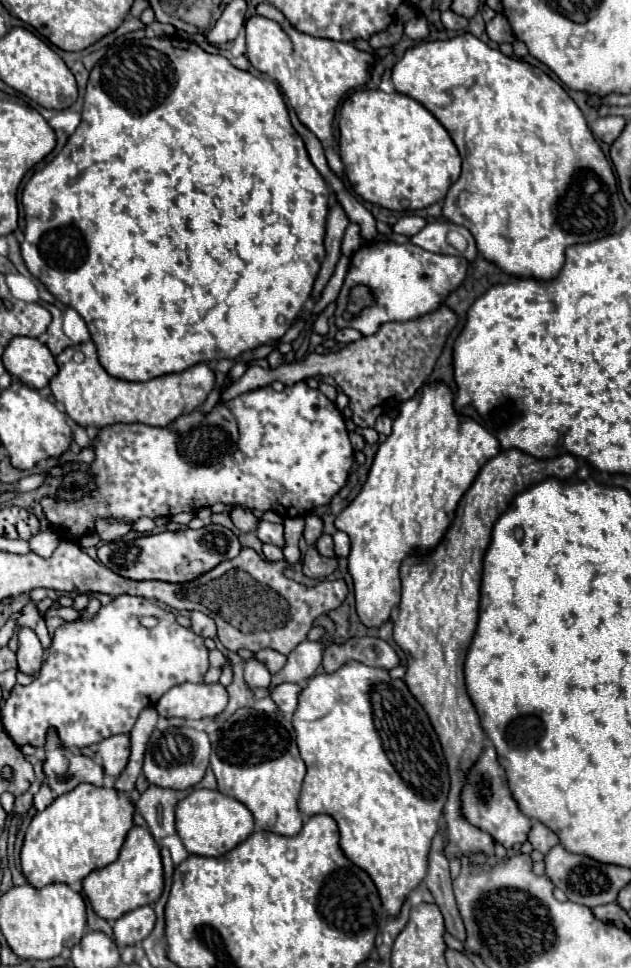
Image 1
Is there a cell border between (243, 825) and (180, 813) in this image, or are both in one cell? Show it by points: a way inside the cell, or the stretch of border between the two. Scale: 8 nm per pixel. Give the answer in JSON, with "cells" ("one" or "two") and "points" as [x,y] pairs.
{"cells":"one","points":[[219,840]]}

